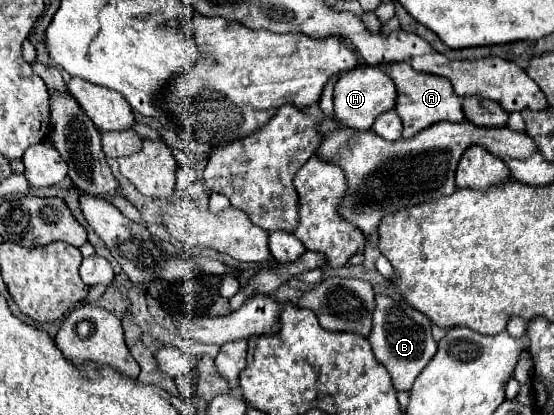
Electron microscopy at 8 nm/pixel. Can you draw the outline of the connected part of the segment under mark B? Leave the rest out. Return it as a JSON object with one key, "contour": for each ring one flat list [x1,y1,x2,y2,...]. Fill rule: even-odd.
{"contour":[[376,295,374,327,368,341,372,345,378,363,382,363,388,369,396,391,410,391,414,379,420,375,420,371,428,365,428,361,436,353,436,341,432,339,430,333,430,319,420,311,412,309,410,305,394,301,392,297,386,295]]}

